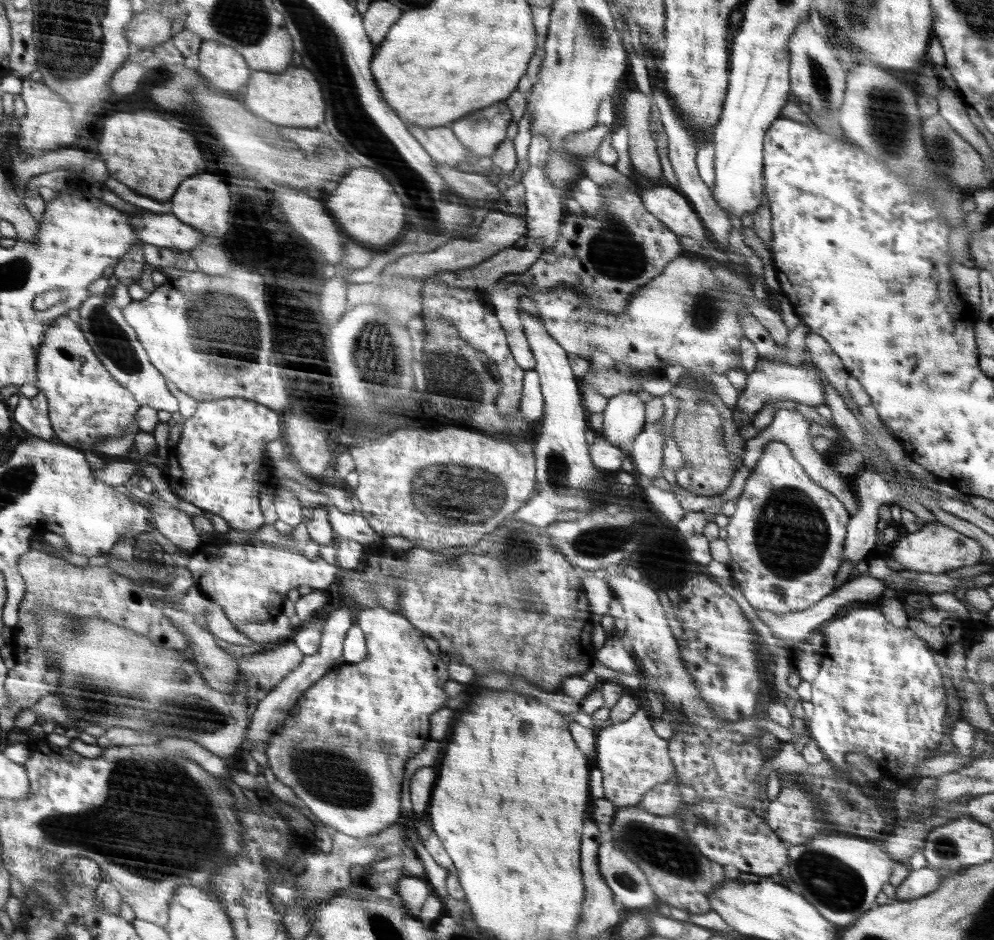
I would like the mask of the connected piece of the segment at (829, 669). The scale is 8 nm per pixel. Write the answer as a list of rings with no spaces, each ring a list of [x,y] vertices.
[[[854,606],[847,610],[850,610],[848,614],[836,616],[822,627],[826,636],[821,649],[824,652],[820,651],[824,666],[811,682],[810,702],[814,704],[814,712],[806,723],[808,735],[835,768],[850,770],[844,756],[848,752],[864,752],[878,764],[882,776],[894,780],[894,784],[913,786],[921,778],[916,768],[936,756],[944,734],[950,735],[955,723],[952,716],[948,716],[948,694],[940,666],[928,642],[910,632],[907,624],[904,628],[893,626],[882,609],[874,606]]]

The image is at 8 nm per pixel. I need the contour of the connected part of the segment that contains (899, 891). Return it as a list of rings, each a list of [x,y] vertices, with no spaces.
[[[923,867],[916,869],[914,872],[909,871],[906,880],[896,886],[896,896],[894,900],[909,901],[920,898],[925,894],[934,892],[942,882],[942,874],[934,867]]]

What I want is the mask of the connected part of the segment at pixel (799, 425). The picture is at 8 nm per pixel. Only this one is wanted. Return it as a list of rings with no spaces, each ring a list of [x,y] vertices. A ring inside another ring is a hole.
[[[778,409],[769,426],[762,431],[751,432],[746,436],[744,458],[740,466],[744,466],[744,468],[752,471],[758,462],[760,451],[764,446],[766,446],[770,440],[780,440],[780,442],[784,442],[784,444],[788,446],[796,462],[798,462],[800,466],[803,466],[803,469],[808,472],[808,476],[812,478],[818,486],[822,486],[824,490],[828,490],[830,494],[834,494],[850,514],[856,514],[860,505],[858,505],[858,497],[853,490],[852,481],[836,473],[836,471],[826,463],[825,457],[812,447],[812,439],[810,439],[808,432],[810,432],[810,423],[804,419],[804,415],[796,409]]]

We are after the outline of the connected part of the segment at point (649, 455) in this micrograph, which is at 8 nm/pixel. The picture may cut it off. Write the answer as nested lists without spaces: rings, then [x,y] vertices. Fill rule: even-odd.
[[[671,390],[661,398],[665,410],[662,422],[647,423],[627,451],[634,460],[634,468],[638,468],[636,475],[642,477],[644,484],[662,475],[660,466],[664,456],[664,439],[672,437],[674,430],[674,419],[677,414],[674,393]]]

